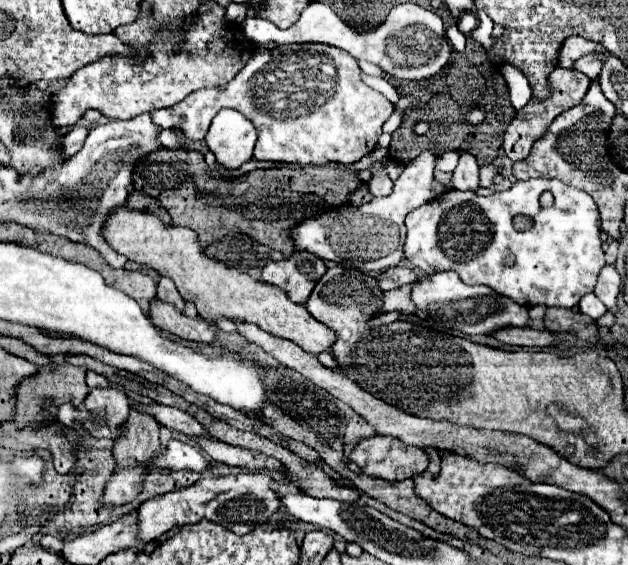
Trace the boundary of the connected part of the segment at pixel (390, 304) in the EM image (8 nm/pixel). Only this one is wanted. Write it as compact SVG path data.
M400 286L396 290L390 290L390 292L384 292L384 298L382 298L382 306L380 306L380 312L378 314L384 314L384 312L402 312L402 314L412 314L414 312L414 304L410 300L410 292L412 292L412 286Z

